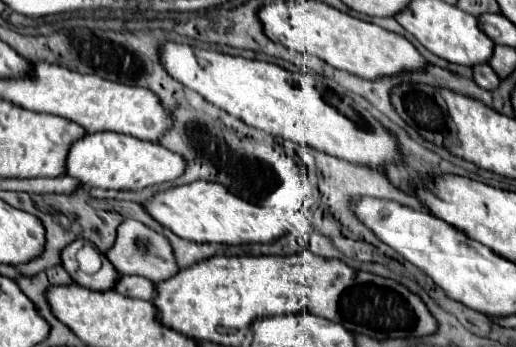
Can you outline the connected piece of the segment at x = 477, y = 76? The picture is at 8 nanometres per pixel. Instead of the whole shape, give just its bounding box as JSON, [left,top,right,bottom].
[473,63,499,89]

